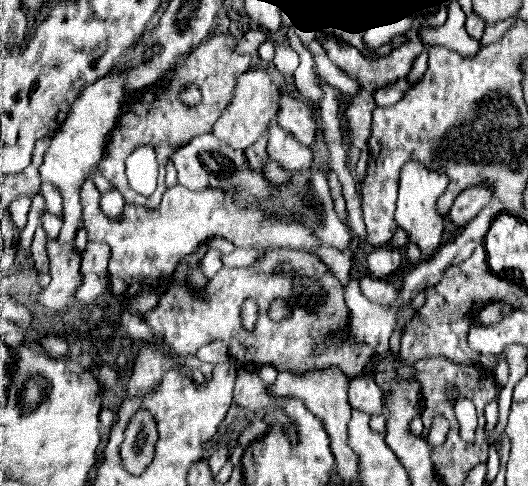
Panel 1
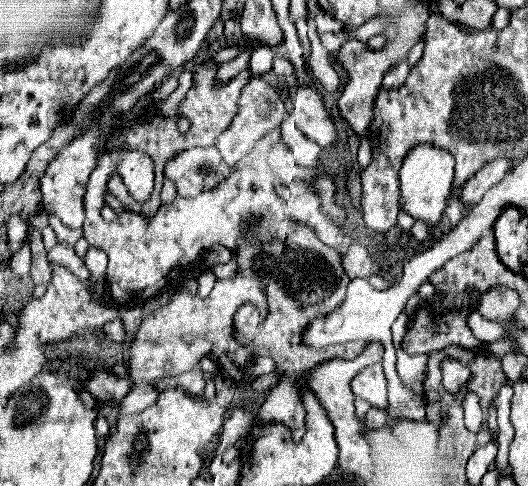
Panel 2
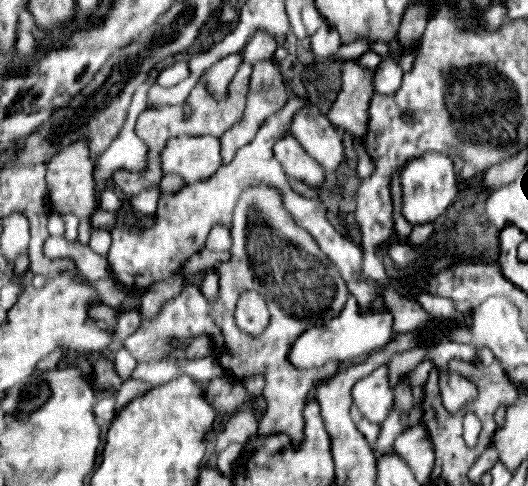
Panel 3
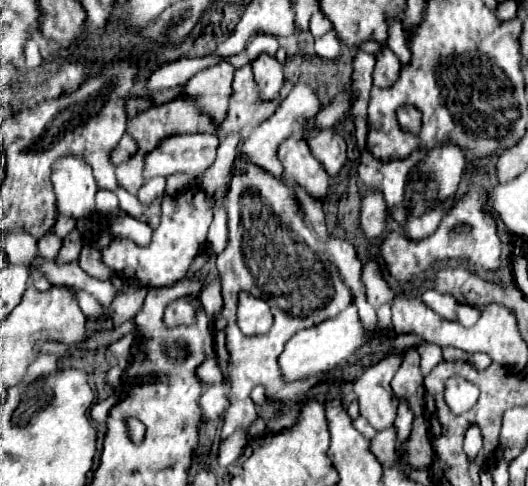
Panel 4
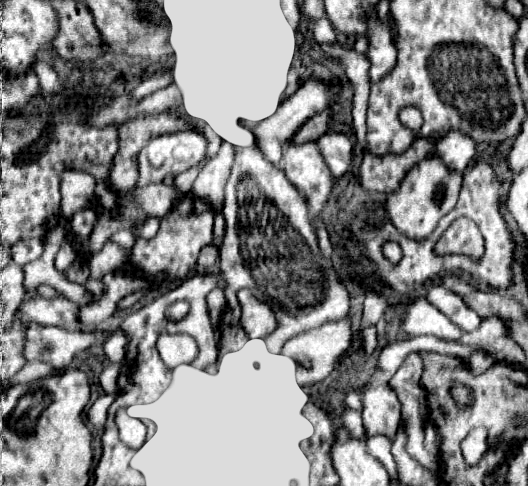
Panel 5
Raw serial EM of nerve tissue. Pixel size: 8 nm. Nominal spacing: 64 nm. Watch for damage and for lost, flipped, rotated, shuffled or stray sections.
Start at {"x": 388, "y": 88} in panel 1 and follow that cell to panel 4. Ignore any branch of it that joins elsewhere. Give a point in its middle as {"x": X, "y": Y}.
{"x": 385, "y": 74}

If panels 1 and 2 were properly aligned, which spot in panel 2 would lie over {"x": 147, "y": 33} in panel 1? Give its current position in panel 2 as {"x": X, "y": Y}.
{"x": 144, "y": 45}

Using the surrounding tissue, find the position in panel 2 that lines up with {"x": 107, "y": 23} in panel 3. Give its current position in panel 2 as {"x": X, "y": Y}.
{"x": 104, "y": 35}

